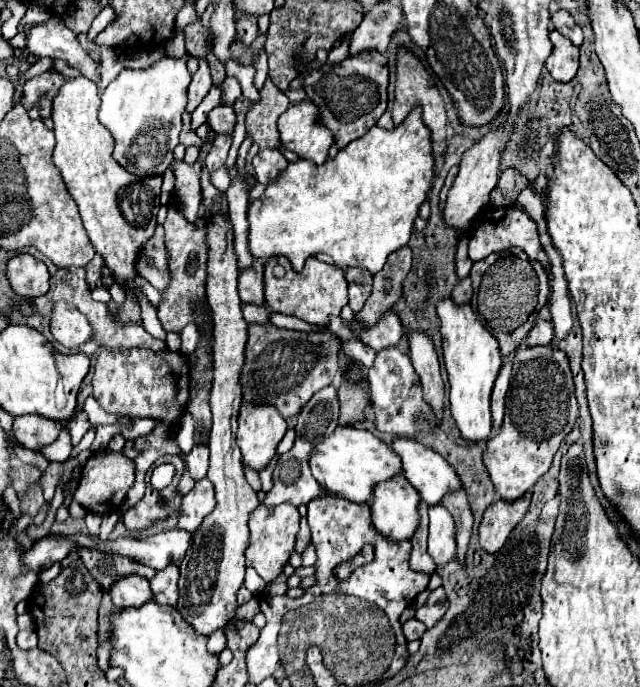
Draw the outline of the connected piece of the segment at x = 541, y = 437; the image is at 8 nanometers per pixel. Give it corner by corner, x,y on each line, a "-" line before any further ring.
554,346
518,348
512,364
506,414
496,436
488,438
484,464
496,492
504,500
516,500
528,492
550,468
562,440
572,432
578,418
574,380
566,352

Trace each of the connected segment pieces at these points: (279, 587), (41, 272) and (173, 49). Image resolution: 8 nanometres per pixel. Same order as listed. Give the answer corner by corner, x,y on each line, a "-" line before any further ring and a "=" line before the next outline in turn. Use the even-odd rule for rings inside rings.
278,576
274,582
270,582
266,586
266,594
278,594
278,596
282,596
282,594
286,594
286,590
288,590
286,576
=
30,254
14,256
8,262
6,276
10,280
10,286
20,296
44,296
50,288
50,274
44,262
32,258
=
176,30
172,38
166,42
166,50
170,56
184,56
186,54
185,39
181,30

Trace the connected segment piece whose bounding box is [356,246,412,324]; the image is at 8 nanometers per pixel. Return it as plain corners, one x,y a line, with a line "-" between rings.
402,246
388,256
386,266
374,274
372,294
368,296
364,308
358,312
356,320
374,324
382,312
390,310
392,304
402,296
402,282
412,266
412,250

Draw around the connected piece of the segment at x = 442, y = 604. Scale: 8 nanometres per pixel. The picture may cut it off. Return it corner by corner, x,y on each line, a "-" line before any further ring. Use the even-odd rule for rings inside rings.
436,588
436,590
430,594
428,602
426,602
422,608
416,610
416,618
418,618
420,622
424,622
426,628
432,628
432,626
446,614
446,610
448,610
446,592
444,592
444,588

